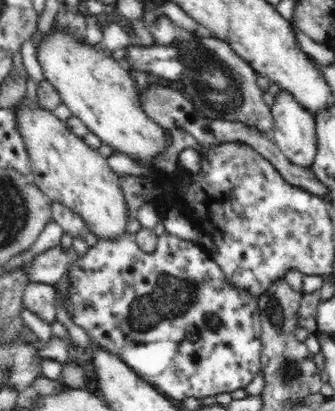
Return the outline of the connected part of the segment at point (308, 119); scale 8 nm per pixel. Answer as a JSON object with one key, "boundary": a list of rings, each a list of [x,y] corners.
{"boundary":[[[280,90],[274,97],[272,111],[274,126],[269,136],[270,141],[289,158],[289,162],[310,169],[317,152],[317,133],[313,114],[297,102],[297,98],[289,90]]]}

